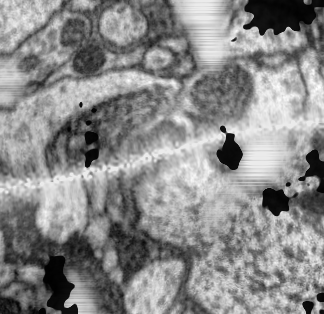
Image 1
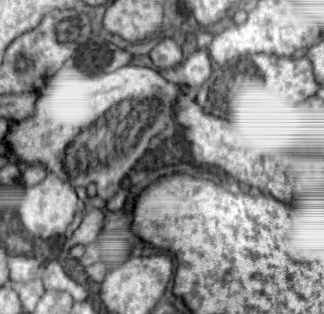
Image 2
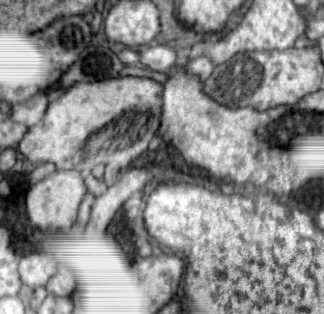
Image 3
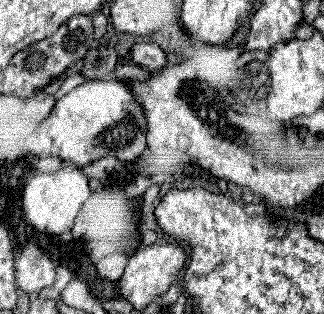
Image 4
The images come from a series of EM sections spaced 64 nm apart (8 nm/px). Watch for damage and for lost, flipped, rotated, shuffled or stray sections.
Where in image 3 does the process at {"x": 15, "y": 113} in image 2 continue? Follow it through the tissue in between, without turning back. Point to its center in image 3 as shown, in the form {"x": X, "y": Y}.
{"x": 30, "y": 113}

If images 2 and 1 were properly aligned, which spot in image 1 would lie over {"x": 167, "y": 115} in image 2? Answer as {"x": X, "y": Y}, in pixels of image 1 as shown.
{"x": 156, "y": 110}

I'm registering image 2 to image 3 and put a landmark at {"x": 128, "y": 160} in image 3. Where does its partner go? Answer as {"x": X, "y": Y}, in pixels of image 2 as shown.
{"x": 121, "y": 171}

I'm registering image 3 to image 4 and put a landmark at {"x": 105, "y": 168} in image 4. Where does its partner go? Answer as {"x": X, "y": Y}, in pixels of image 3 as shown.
{"x": 105, "y": 164}

